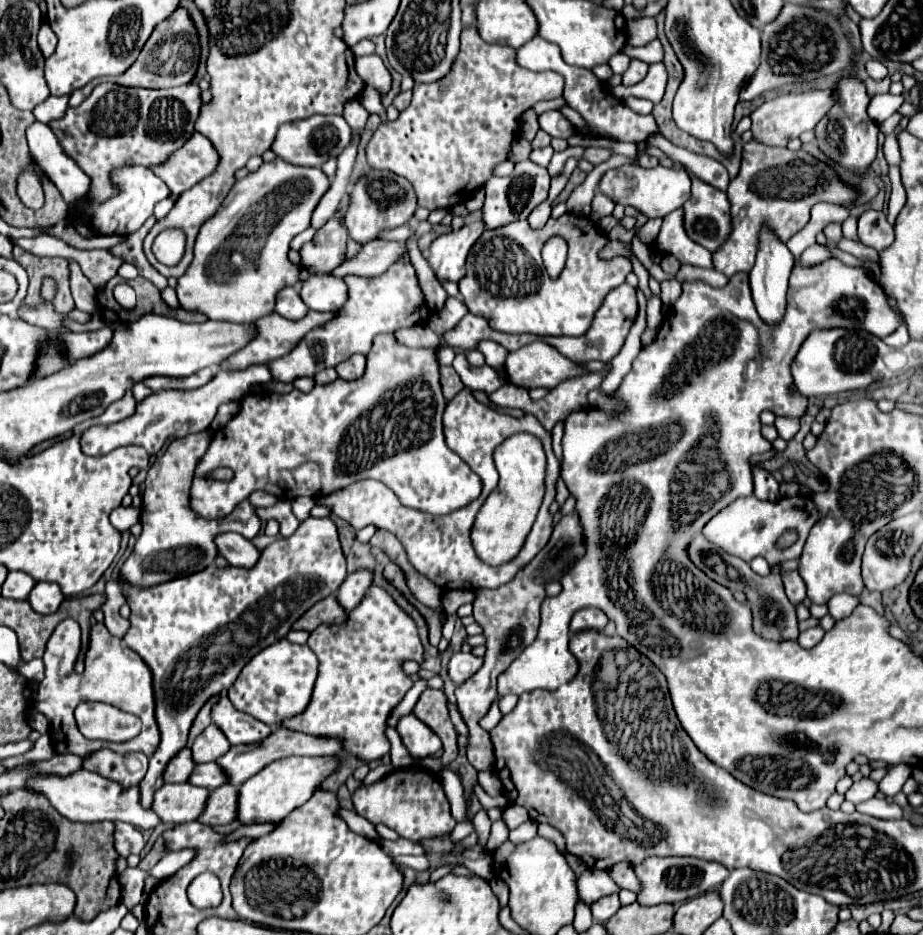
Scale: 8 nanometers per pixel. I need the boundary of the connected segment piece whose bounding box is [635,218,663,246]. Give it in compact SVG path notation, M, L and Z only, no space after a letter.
M655 218L655 220L647 220L641 228L637 228L635 230L635 234L641 238L641 242L643 244L653 244L653 240L657 238L657 234L659 234L659 228L661 228L661 218Z

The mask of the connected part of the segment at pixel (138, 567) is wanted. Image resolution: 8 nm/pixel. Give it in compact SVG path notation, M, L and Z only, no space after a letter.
M197 432L189 434L187 438L173 440L163 456L155 458L153 466L147 470L145 478L145 492L143 492L143 506L141 506L141 524L143 532L137 538L133 554L125 560L123 568L119 570L121 576L129 584L137 586L151 586L169 582L179 576L187 576L207 566L215 564L219 550L215 546L215 536L223 532L239 532L245 534L247 540L253 540L261 530L261 520L255 514L255 506L251 502L241 502L233 514L219 518L217 522L209 522L205 518L197 518L189 506L189 486L193 480L193 470L197 458L205 454L209 446L209 434Z

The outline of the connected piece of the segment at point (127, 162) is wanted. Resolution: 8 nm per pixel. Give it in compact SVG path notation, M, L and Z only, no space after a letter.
M111 82L99 84L91 96L77 108L69 108L65 118L49 126L57 134L63 150L91 178L87 196L93 202L105 202L117 194L111 184L111 170L123 166L159 166L169 160L195 132L193 124L201 112L201 90L195 82L167 88L127 88Z

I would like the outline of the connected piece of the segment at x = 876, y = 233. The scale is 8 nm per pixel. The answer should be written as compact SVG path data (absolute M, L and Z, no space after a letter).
M867 210L859 218L859 240L865 246L875 248L877 252L885 250L885 246L893 244L893 226L887 222L885 212Z

